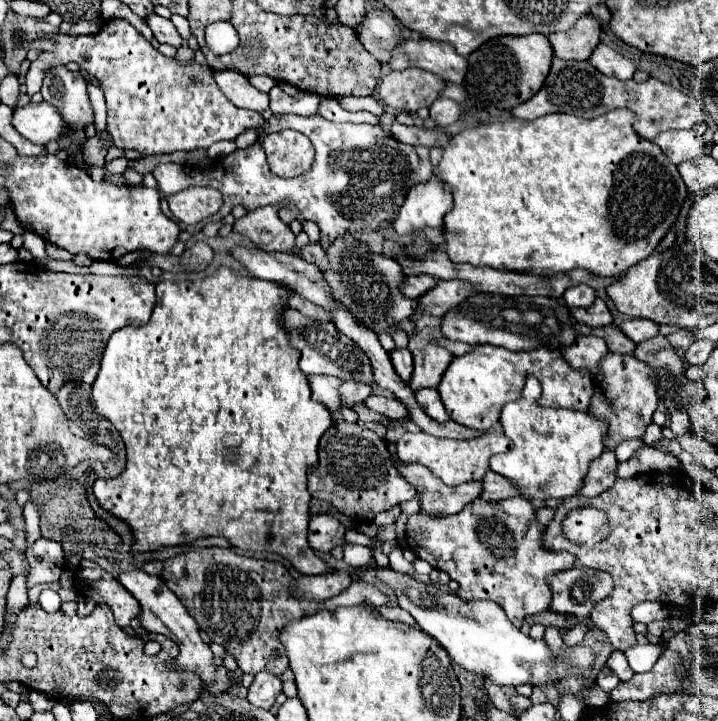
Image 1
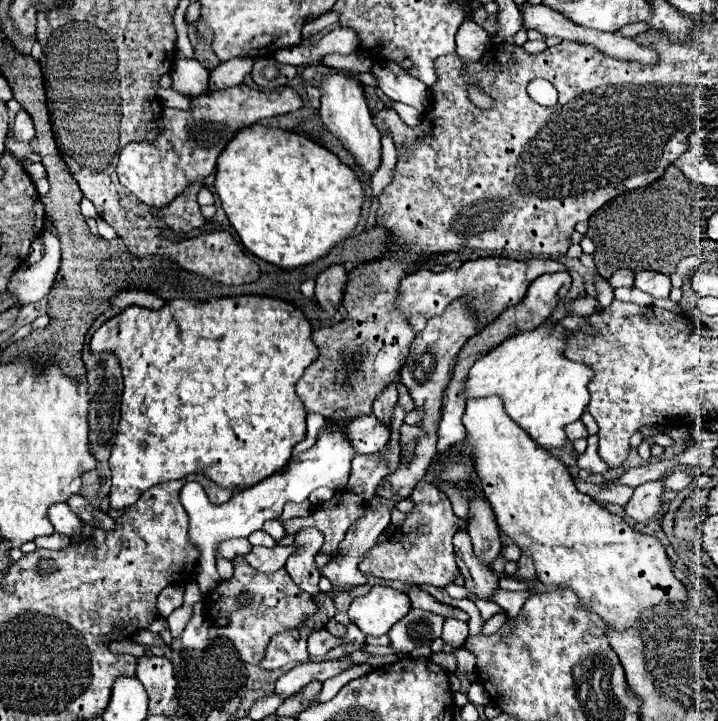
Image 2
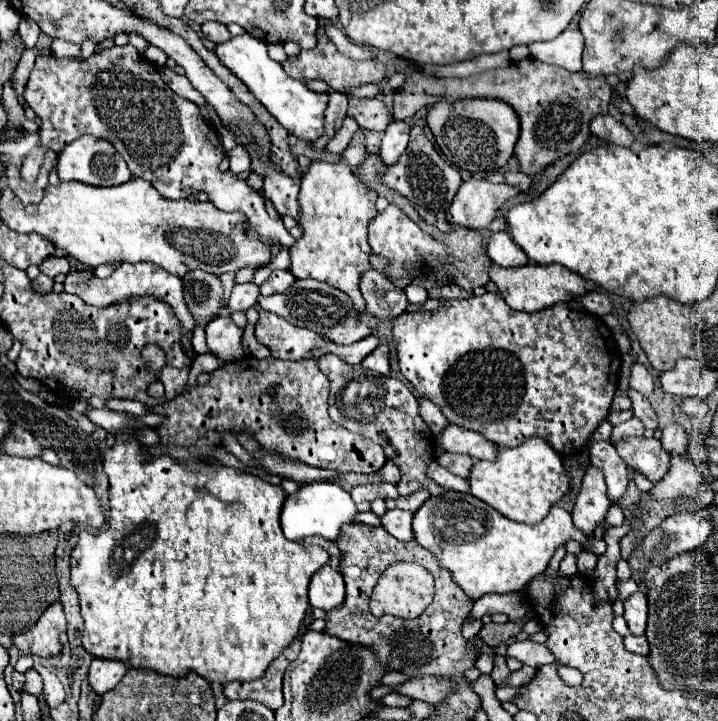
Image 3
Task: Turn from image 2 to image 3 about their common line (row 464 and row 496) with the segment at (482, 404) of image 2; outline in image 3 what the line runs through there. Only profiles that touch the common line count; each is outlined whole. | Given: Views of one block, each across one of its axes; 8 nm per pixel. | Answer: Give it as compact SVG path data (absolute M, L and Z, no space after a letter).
M530 438L516 448L500 448L494 462L476 460L468 482L476 498L498 510L502 516L524 524L540 522L550 506L560 502L570 490L570 478L558 452L554 452L542 438Z

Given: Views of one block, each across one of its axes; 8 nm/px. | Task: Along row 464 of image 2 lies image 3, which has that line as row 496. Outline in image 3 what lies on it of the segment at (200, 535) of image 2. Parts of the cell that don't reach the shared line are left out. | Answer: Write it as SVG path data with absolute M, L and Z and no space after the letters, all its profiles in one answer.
M312 482L300 486L294 494L286 496L280 514L280 526L288 540L302 540L314 534L320 534L326 540L336 540L342 524L354 522L354 516L356 516L356 504L352 502L346 490L342 490L334 482Z

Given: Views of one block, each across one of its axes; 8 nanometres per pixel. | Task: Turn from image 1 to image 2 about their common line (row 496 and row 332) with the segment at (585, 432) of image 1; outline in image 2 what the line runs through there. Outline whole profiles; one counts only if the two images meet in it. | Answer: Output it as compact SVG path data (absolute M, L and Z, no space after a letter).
M542 326L508 338L482 360L474 362L464 382L464 398L500 396L506 414L526 430L534 442L548 452L560 450L568 440L564 426L580 420L590 402L588 382L592 380L592 370L588 366L570 362L562 356L564 340L566 334L560 326Z

